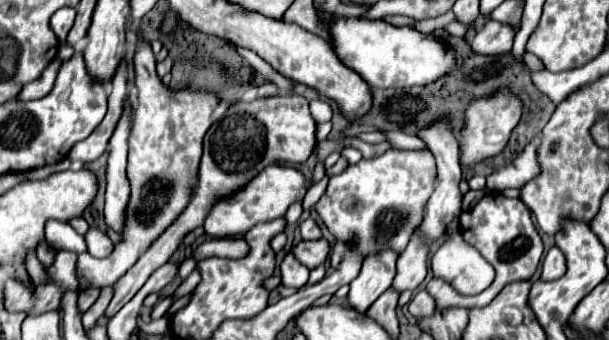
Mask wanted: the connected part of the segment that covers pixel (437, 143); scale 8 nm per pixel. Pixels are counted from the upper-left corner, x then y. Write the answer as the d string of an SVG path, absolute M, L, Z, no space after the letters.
M446 120L430 126L430 128L422 128L418 132L418 136L428 144L430 152L436 158L436 168L438 168L438 182L436 188L426 204L426 216L424 216L424 226L422 226L422 234L426 238L430 238L432 242L440 240L440 236L444 234L446 224L460 214L460 200L462 200L462 192L458 188L458 182L462 178L462 170L460 170L460 146L454 140L454 134L450 132L450 124L446 124Z

